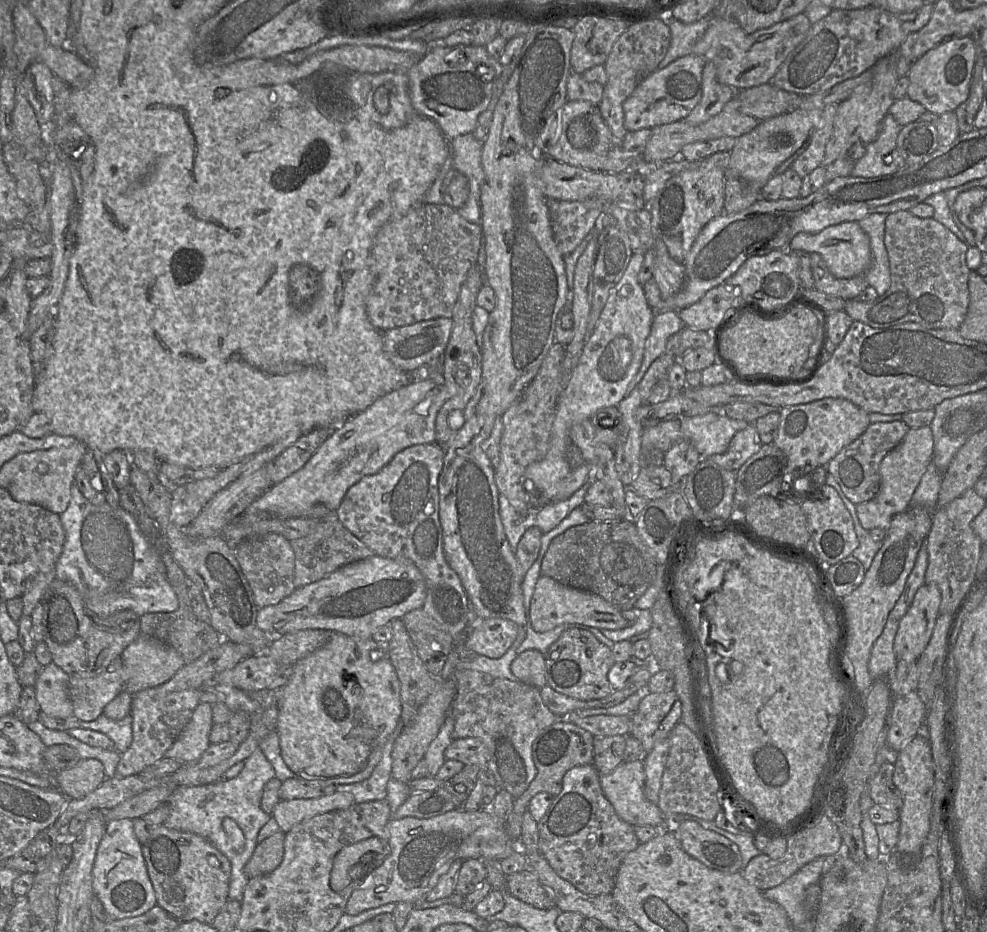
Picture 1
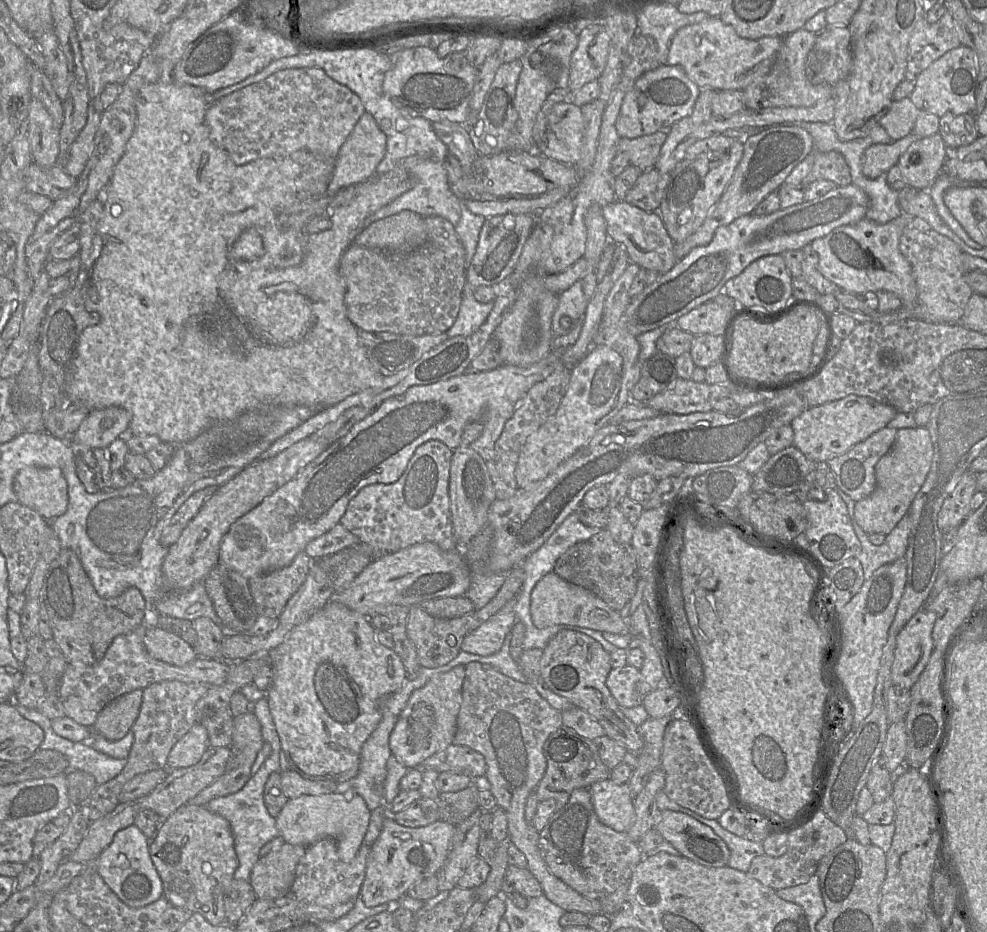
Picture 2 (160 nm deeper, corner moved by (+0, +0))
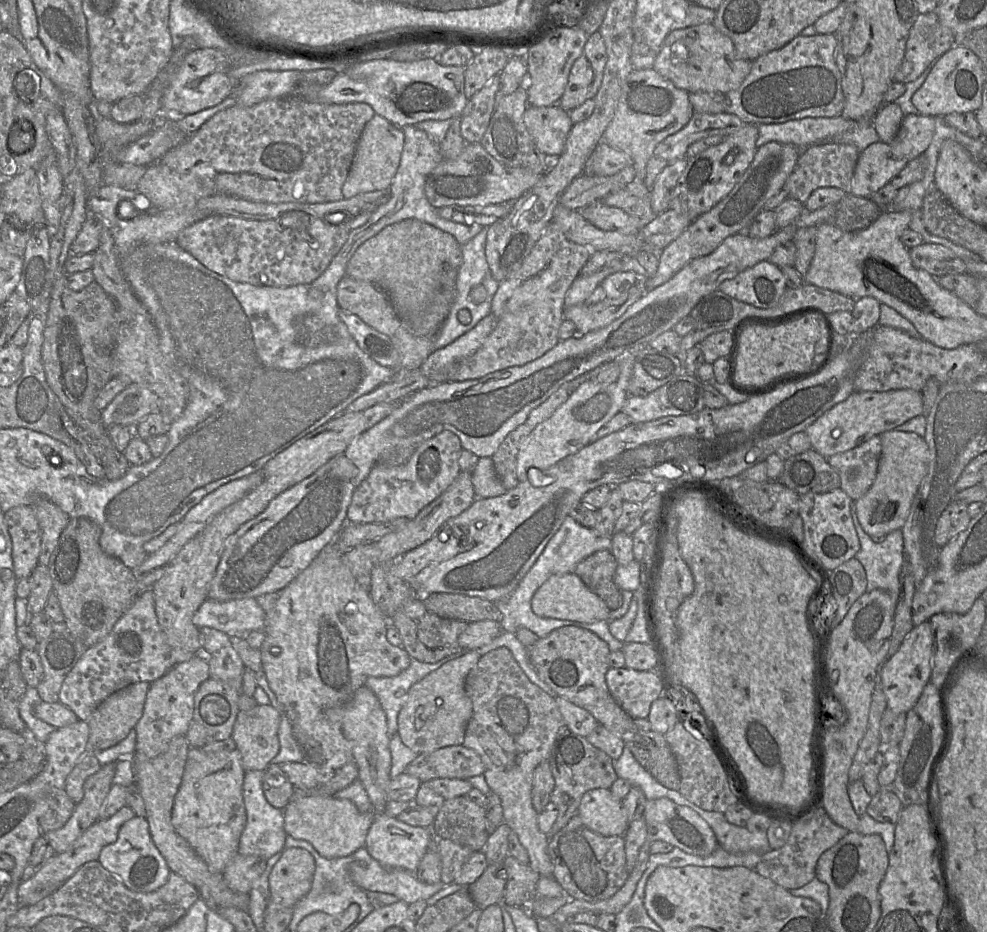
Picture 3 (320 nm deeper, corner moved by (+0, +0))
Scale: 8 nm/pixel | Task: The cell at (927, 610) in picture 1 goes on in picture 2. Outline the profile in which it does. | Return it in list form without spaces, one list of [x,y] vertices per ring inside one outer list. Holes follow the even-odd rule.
[[[920,609],[906,623],[896,637],[894,660],[891,666],[892,683],[910,689],[927,665],[934,650],[932,630],[936,620],[933,611]]]

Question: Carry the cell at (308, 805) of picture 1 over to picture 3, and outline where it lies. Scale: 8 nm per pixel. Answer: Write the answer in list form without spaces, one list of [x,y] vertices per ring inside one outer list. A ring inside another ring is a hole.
[[[298,792],[283,813],[287,836],[309,842],[321,856],[329,859],[350,856],[364,847],[375,817],[373,811],[360,812],[356,805],[346,798]]]

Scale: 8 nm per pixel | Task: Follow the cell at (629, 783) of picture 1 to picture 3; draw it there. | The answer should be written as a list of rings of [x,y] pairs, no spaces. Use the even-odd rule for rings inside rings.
[[[599,788],[585,792],[581,799],[577,815],[588,829],[607,837],[624,836],[629,825],[623,810],[622,801],[616,799],[610,789]]]

